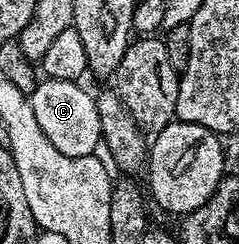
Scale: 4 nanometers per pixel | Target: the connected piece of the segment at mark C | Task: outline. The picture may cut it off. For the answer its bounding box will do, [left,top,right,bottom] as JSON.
[29,80,103,157]

